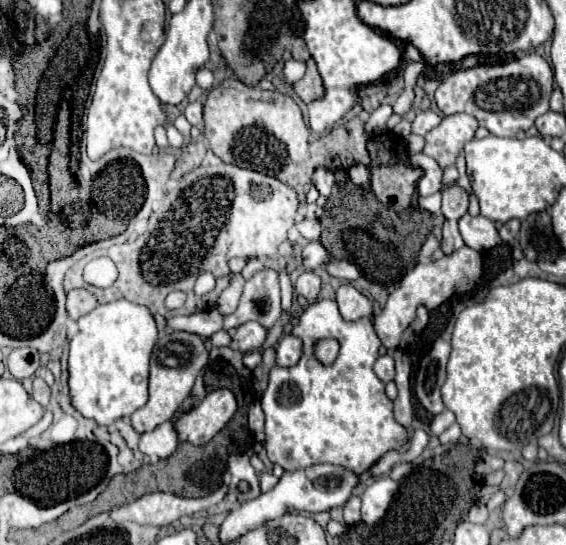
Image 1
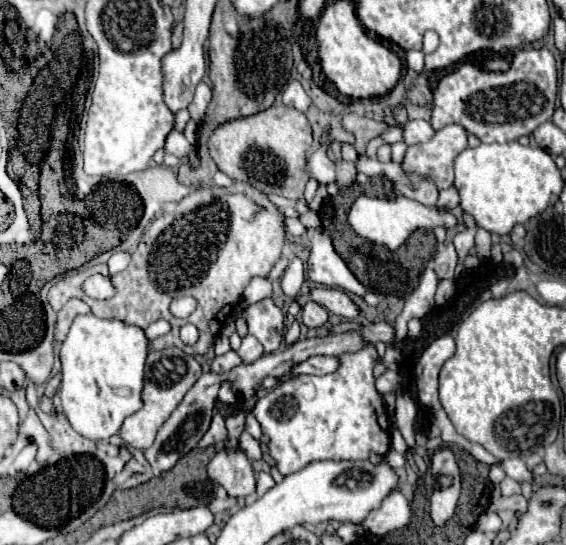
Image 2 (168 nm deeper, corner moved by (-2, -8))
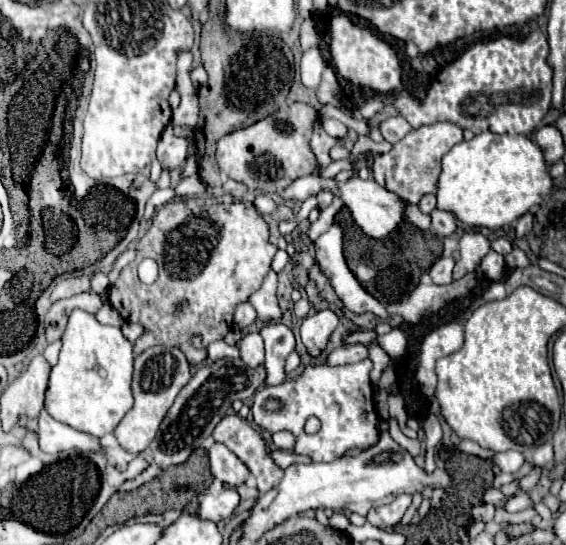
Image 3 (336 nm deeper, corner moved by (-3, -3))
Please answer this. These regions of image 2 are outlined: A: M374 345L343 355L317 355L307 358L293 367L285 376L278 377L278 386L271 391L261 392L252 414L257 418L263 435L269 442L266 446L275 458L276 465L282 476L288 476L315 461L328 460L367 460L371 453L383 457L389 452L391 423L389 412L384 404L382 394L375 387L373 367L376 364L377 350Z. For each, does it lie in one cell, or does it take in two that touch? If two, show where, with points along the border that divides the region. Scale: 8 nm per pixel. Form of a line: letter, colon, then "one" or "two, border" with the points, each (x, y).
A: two, border (338, 357), (339, 365), (331, 373), (292, 375), (279, 382)

